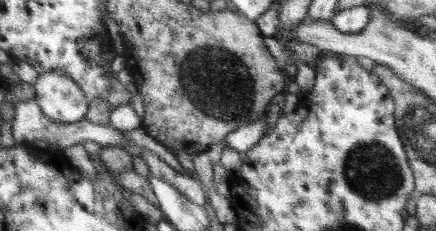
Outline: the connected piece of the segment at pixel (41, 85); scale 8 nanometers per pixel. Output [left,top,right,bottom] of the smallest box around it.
[33,71,90,124]

